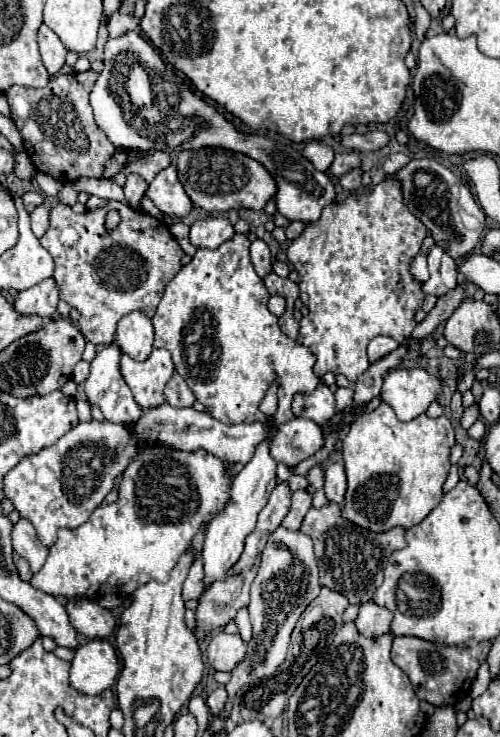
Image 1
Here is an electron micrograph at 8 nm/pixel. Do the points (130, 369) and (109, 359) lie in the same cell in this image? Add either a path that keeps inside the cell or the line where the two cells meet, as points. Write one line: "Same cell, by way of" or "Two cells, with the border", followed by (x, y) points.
Two cells, with the border (122, 353), (119, 364), (121, 376), (129, 385), (135, 402), (142, 409)

